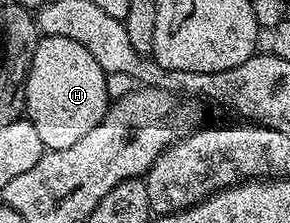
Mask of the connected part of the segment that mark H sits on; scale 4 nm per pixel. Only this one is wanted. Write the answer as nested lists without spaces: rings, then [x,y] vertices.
[[[43,35],[37,45],[37,53],[33,53],[31,68],[27,74],[27,110],[26,118],[30,119],[33,129],[41,136],[44,148],[49,151],[69,149],[76,141],[81,141],[85,133],[105,117],[109,106],[107,93],[107,72],[97,65],[93,53],[85,49],[85,45],[77,45],[77,41],[69,41],[69,37],[53,37]]]

